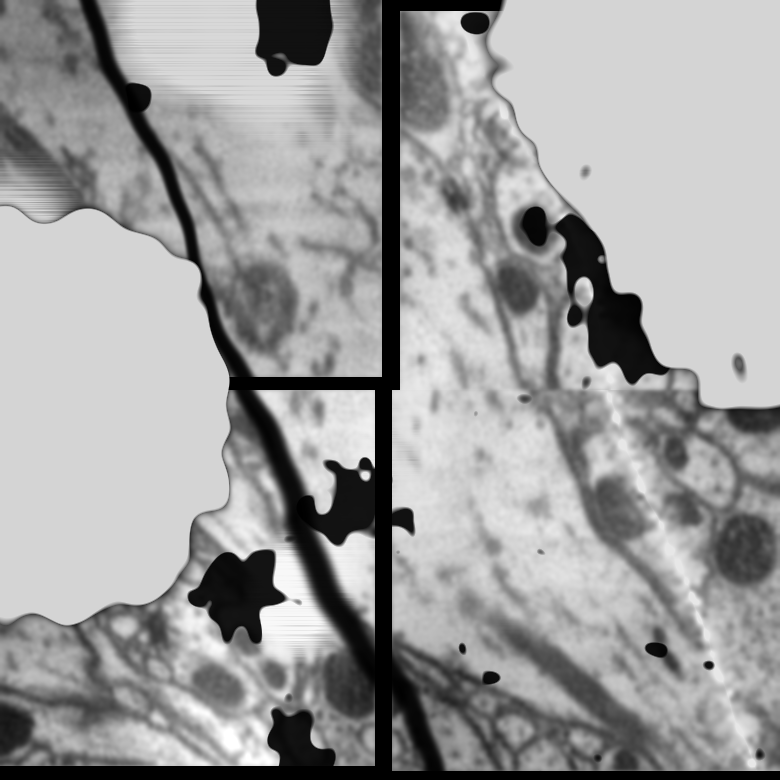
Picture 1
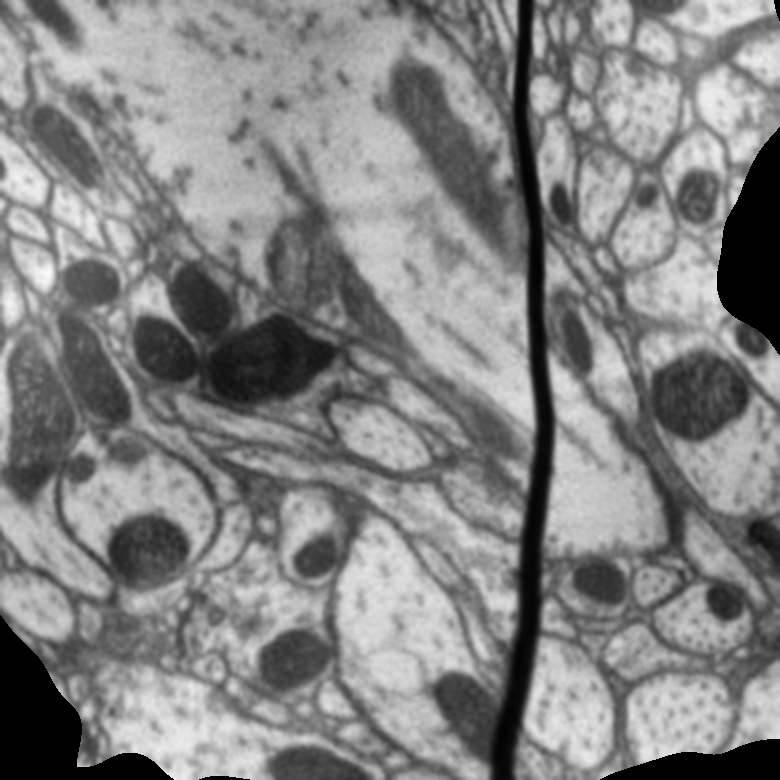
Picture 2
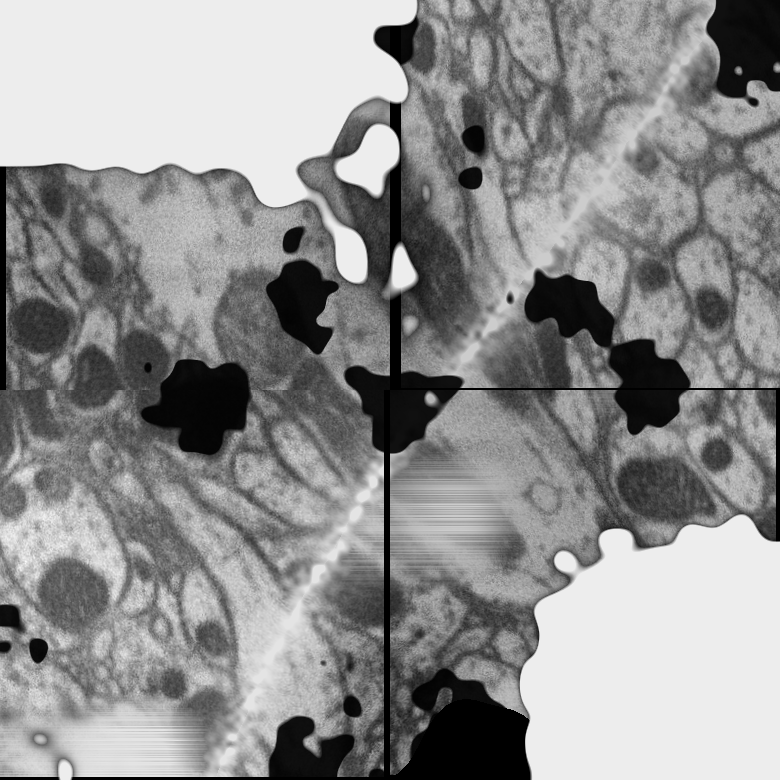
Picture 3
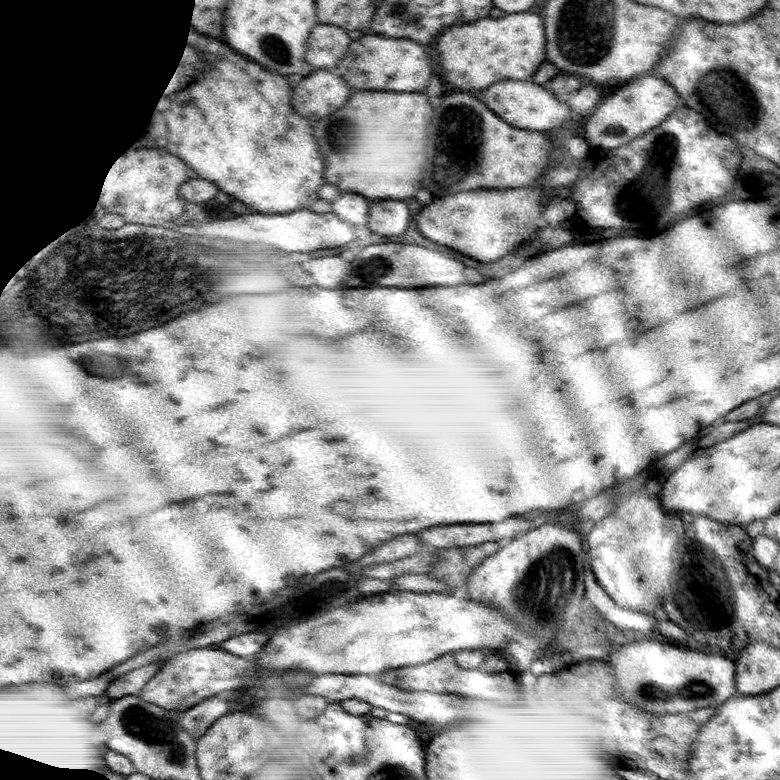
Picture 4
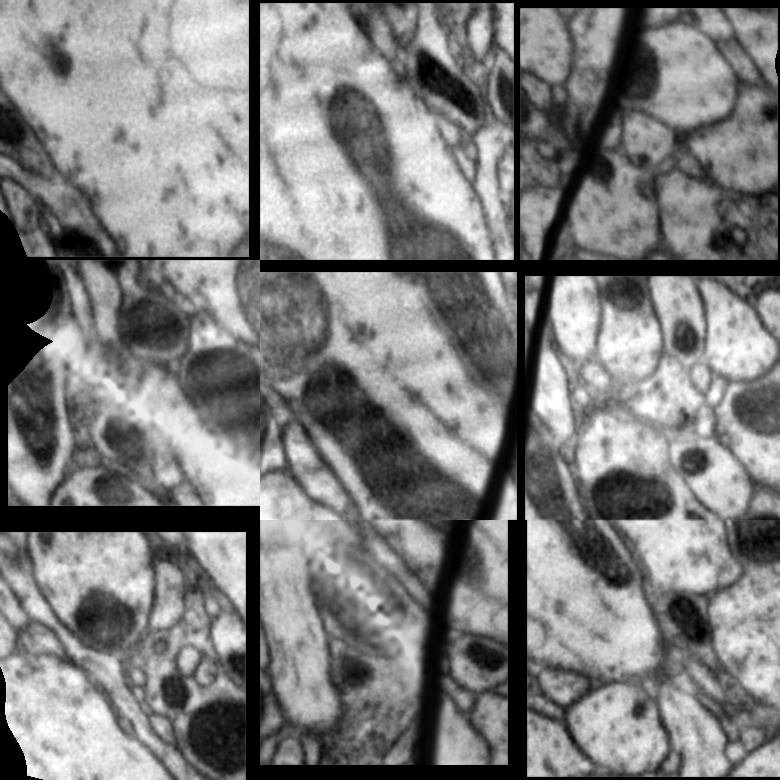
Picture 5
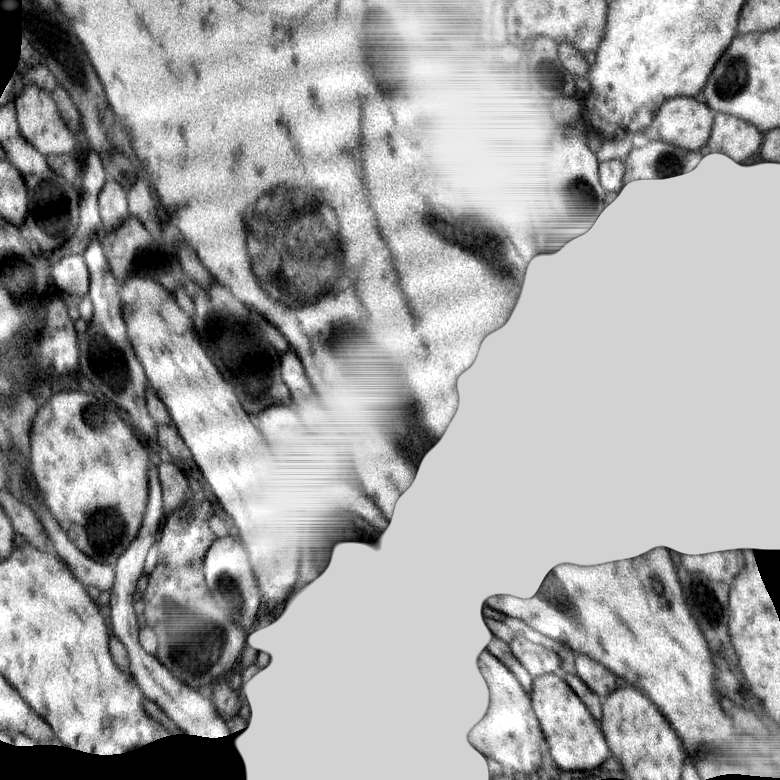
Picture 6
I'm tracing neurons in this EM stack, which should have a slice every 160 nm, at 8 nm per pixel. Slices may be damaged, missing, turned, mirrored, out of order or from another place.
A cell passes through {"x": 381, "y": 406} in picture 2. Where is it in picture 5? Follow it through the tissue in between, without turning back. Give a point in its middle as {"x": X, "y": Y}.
{"x": 284, "y": 509}

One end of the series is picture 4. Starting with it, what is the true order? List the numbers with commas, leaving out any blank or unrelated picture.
4, 1, 6, 5, 3, 2

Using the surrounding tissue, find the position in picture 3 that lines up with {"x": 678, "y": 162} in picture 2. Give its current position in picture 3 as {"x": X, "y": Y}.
{"x": 688, "y": 253}

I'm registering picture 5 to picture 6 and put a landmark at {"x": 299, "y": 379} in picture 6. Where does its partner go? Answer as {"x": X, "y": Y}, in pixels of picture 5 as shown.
{"x": 288, "y": 444}

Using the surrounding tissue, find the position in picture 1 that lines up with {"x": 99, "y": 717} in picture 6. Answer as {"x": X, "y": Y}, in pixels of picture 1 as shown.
{"x": 116, "y": 731}

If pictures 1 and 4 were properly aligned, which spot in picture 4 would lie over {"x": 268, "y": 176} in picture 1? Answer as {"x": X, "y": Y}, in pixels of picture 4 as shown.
{"x": 213, "y": 424}

